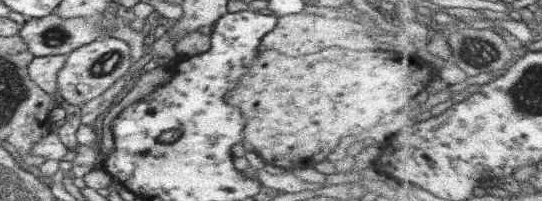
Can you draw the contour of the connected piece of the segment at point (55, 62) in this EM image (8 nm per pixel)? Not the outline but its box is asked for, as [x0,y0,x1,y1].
[28,55,67,94]

